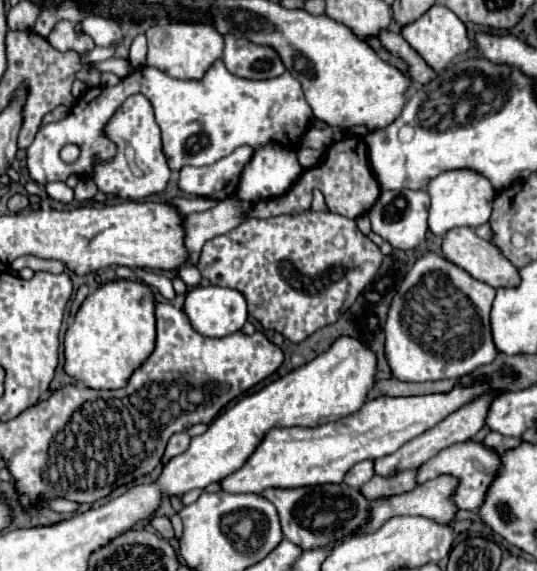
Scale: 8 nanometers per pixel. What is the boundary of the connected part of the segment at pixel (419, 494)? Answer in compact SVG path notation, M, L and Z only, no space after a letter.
M439 476L435 480L429 480L423 486L417 486L409 494L393 496L387 500L375 500L371 502L373 518L371 518L371 524L367 524L365 532L373 532L385 520L389 520L391 516L399 516L399 514L427 516L435 522L447 524L457 512L457 506L449 500L453 490L455 490L455 478Z

